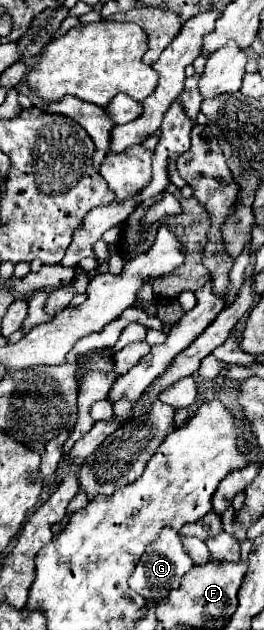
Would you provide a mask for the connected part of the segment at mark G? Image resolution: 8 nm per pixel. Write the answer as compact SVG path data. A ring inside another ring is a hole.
M162 528L160 536L156 542L152 542L146 548L146 554L142 554L134 574L130 576L130 588L140 594L144 600L148 600L152 606L164 598L168 598L170 590L180 588L180 580L184 578L184 574L194 566L194 562L190 562L190 556L182 550L182 542L180 542L180 534L176 530L170 528Z

